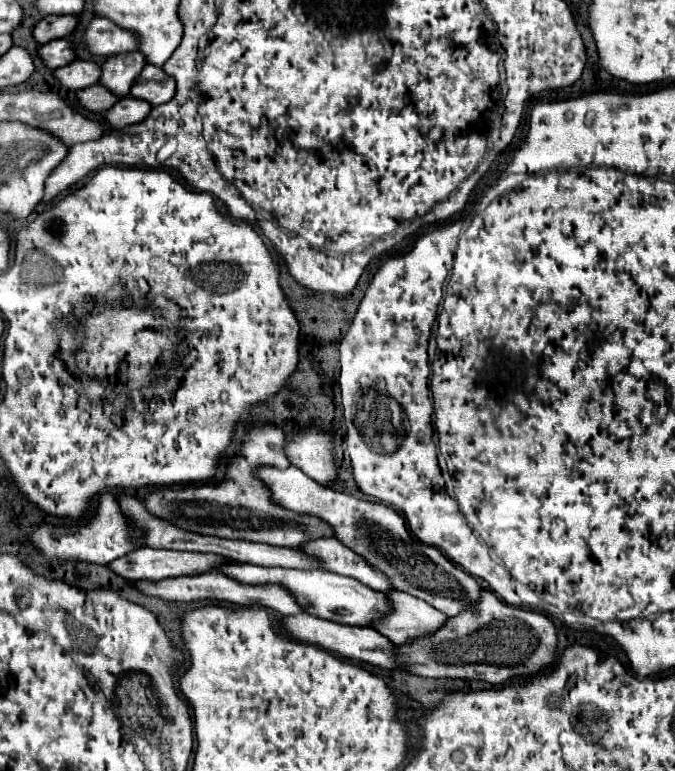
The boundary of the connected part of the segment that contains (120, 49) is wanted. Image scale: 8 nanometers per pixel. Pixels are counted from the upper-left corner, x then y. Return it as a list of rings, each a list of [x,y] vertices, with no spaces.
[[[93,18],[85,30],[85,42],[93,56],[115,56],[137,48],[137,36],[133,30],[121,30],[121,26],[107,18]]]

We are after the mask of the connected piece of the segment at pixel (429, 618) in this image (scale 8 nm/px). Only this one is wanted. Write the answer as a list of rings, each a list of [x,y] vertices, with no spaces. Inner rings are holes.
[[[397,590],[389,592],[387,596],[393,610],[387,618],[375,622],[373,628],[385,634],[395,644],[405,644],[425,634],[437,632],[447,622],[447,616],[441,614],[441,610],[433,610],[433,606],[421,602],[421,598],[413,598]]]

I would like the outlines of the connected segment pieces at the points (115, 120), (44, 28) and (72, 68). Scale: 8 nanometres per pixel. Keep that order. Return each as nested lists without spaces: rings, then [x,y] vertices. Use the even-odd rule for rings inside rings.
[[[123,98],[121,102],[117,102],[113,108],[109,108],[109,112],[105,114],[105,120],[115,128],[123,128],[129,124],[137,124],[143,118],[149,116],[149,112],[153,110],[153,106],[149,106],[149,102],[141,100],[141,98]]]
[[[53,14],[53,16],[45,16],[41,22],[37,22],[37,26],[33,28],[33,36],[39,44],[47,44],[51,40],[59,40],[69,36],[71,32],[75,32],[79,24],[79,16],[77,14]]]
[[[77,60],[77,62],[57,68],[55,76],[59,78],[61,86],[69,90],[81,90],[81,88],[87,88],[99,82],[101,64],[95,60]]]

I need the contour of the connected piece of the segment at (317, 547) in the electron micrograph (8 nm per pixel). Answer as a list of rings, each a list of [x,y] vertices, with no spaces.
[[[319,538],[303,544],[301,548],[307,554],[315,554],[325,564],[327,570],[333,570],[341,576],[353,576],[355,580],[365,582],[365,586],[371,586],[373,590],[379,592],[393,590],[385,574],[377,574],[377,570],[373,570],[369,562],[365,562],[359,554],[353,554],[349,546],[341,546],[341,542],[337,542],[335,538]]]

